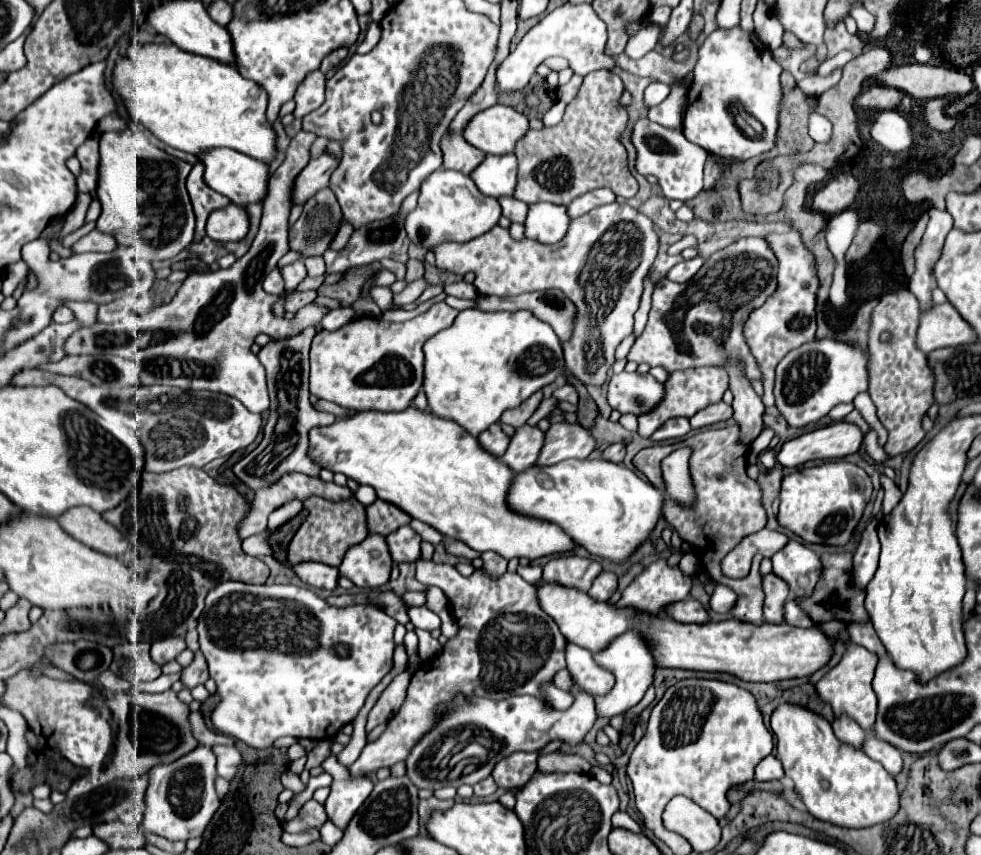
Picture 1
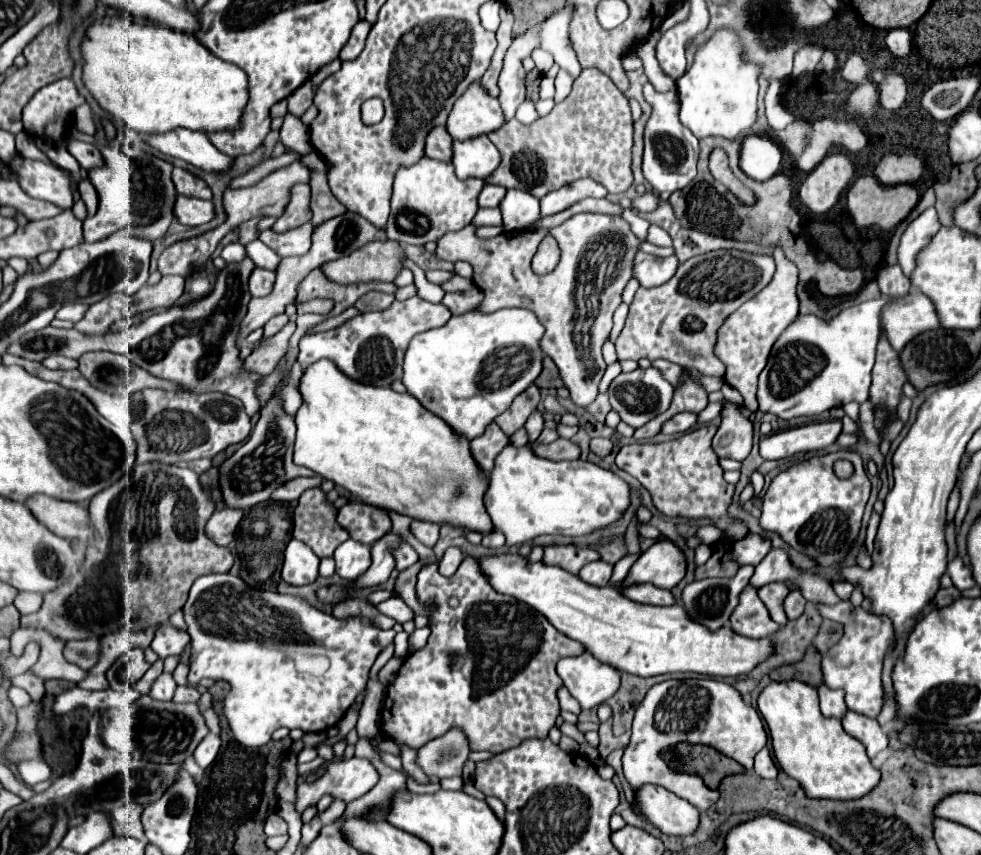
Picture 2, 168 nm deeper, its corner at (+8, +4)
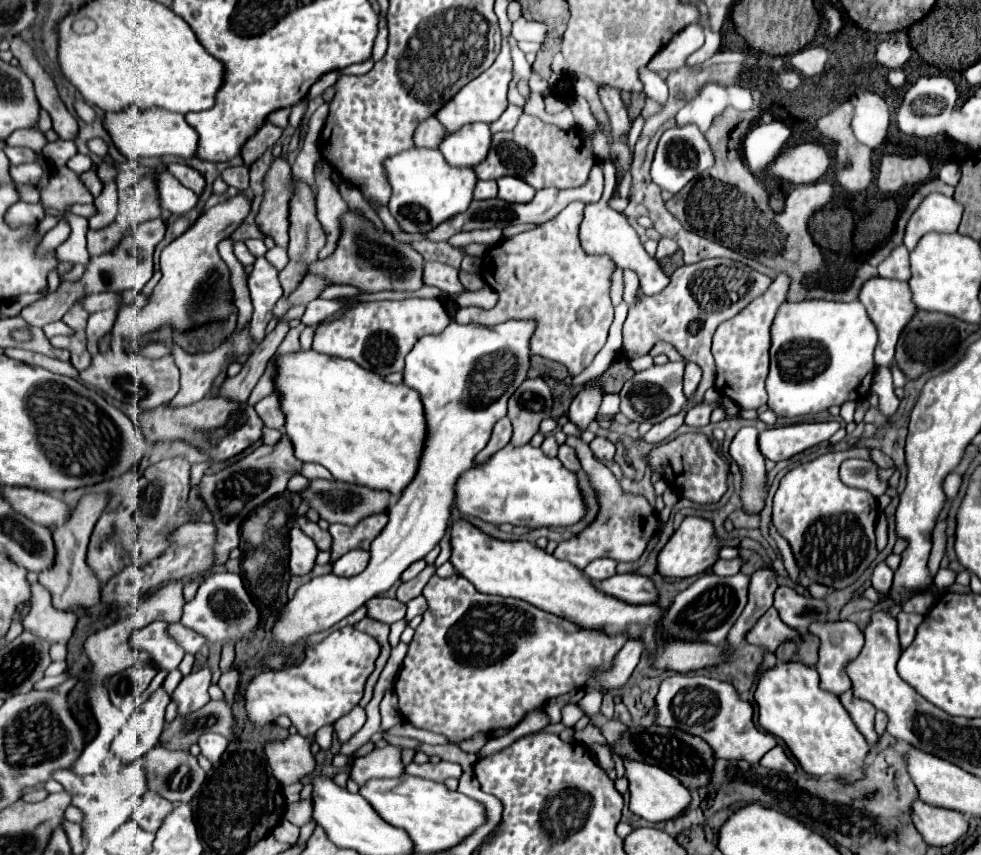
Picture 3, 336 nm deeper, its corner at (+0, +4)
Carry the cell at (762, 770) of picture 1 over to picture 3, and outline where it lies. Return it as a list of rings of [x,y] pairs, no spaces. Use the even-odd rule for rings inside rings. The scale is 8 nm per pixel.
[[[774,746],[770,752],[766,752],[760,764],[772,770],[780,770],[780,772],[796,772],[796,764],[790,760],[790,756],[786,754],[782,746]]]

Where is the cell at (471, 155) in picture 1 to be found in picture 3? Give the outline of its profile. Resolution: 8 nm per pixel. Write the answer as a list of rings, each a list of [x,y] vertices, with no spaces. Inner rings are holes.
[[[430,116],[428,120],[422,120],[416,126],[416,138],[414,144],[416,146],[424,146],[424,148],[438,148],[440,140],[446,136],[446,128],[434,118]]]

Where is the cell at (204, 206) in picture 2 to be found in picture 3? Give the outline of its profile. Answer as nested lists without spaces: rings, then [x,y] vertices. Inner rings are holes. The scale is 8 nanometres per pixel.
[[[168,170],[156,176],[156,188],[160,192],[162,208],[170,210],[172,214],[184,214],[196,206],[196,194],[184,188]]]

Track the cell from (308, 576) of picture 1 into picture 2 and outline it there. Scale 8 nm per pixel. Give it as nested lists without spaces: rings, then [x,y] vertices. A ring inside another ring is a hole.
[[[290,540],[284,552],[282,578],[294,586],[312,584],[318,578],[318,556],[298,540]]]

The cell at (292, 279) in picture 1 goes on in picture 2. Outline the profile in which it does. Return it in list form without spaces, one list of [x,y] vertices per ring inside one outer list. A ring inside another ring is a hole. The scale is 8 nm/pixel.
[[[254,240],[246,246],[246,254],[252,258],[252,262],[264,270],[276,270],[276,266],[280,266],[280,256],[276,256],[276,252],[272,252],[268,246],[264,246],[260,240]]]

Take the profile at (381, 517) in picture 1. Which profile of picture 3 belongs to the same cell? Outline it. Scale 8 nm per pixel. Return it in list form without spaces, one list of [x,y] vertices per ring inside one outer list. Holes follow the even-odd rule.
[[[376,514],[366,520],[362,520],[358,526],[350,528],[344,524],[330,524],[328,532],[332,534],[332,548],[330,548],[330,564],[334,564],[342,554],[350,550],[368,550],[372,540],[382,532],[386,526],[388,516],[386,514]]]

